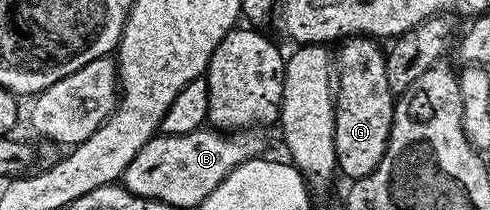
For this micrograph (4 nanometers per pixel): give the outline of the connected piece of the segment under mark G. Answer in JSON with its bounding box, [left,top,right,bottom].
[334,35,394,182]

